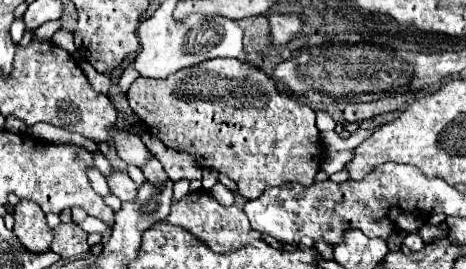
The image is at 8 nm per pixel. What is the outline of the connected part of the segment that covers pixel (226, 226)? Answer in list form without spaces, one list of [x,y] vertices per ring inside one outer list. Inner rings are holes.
[[[196,191],[196,193],[188,193],[186,197],[182,197],[180,201],[172,203],[172,211],[166,219],[172,225],[178,225],[182,229],[186,229],[188,233],[192,233],[194,237],[198,237],[204,245],[208,245],[212,251],[216,253],[224,253],[224,251],[236,251],[242,249],[246,243],[256,241],[262,237],[262,233],[256,233],[250,229],[248,217],[242,213],[240,207],[230,205],[230,207],[222,207],[212,193],[208,191]]]

